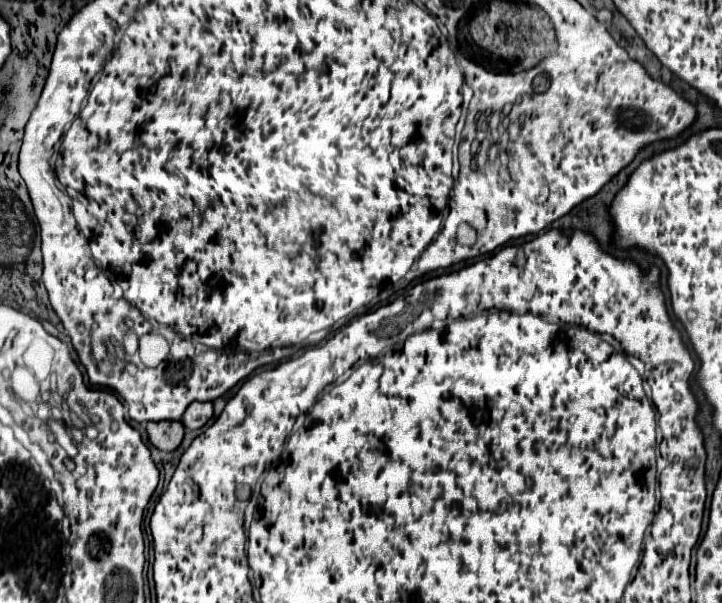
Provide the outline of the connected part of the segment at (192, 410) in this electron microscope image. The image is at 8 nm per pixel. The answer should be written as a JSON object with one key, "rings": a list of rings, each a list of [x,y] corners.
{"rings":[[[192,402],[188,406],[188,412],[184,412],[182,416],[182,424],[190,430],[196,430],[196,428],[202,428],[214,414],[214,408],[212,408],[212,402]]]}

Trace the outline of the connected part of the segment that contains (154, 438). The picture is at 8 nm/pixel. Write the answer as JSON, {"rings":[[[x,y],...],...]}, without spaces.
{"rings":[[[164,420],[164,422],[148,422],[148,438],[150,442],[162,450],[172,452],[180,446],[184,438],[184,426],[178,420]]]}

